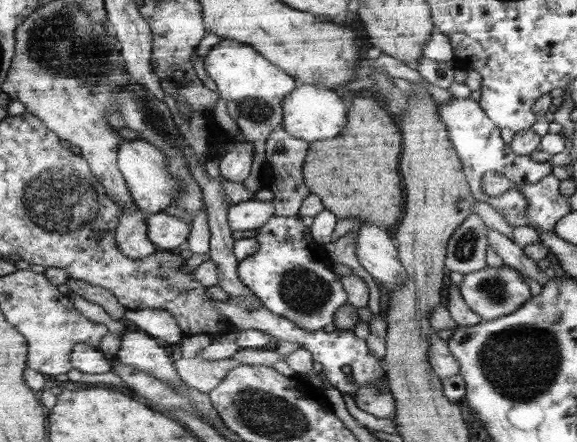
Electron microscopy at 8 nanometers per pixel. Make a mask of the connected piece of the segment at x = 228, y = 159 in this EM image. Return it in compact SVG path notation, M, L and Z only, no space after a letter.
M246 140L246 144L233 143L232 150L220 157L220 174L224 180L243 182L250 174L254 145Z

